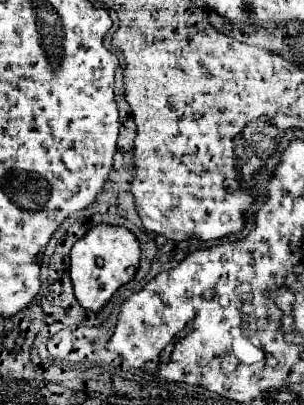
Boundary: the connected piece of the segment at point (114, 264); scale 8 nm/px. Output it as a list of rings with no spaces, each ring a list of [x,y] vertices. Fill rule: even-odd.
[[[97,225],[85,237],[81,237],[71,249],[71,281],[75,287],[75,299],[87,311],[97,313],[113,293],[131,281],[129,267],[139,267],[139,241],[125,227]]]

